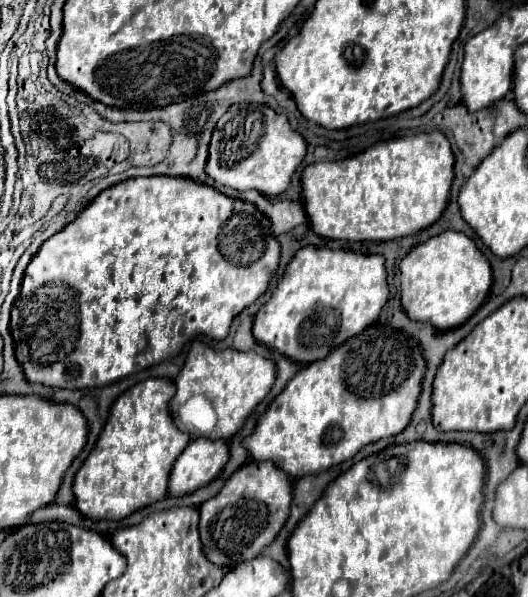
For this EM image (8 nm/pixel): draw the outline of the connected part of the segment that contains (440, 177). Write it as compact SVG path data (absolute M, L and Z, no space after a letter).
M441 131L421 133L413 137L403 137L395 141L375 143L363 153L343 159L327 161L305 167L301 175L303 203L309 215L311 227L317 235L327 239L343 241L391 241L433 225L447 207L451 183L453 183L455 157L447 137Z

